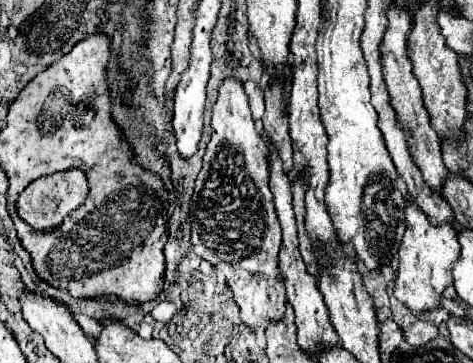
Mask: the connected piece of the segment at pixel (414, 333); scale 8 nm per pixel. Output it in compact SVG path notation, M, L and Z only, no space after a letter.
M416 321L410 329L404 331L404 339L410 345L424 345L428 341L432 341L438 335L438 329L434 323L424 323L424 321Z

